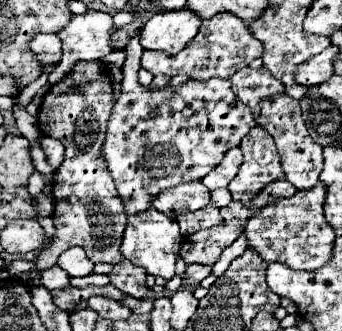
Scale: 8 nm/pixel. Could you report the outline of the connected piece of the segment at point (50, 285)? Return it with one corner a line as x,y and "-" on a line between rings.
52,266
50,270
42,270
40,272
40,282
44,288
48,290
56,290
56,288
66,288
70,284
70,276
60,270
58,266

